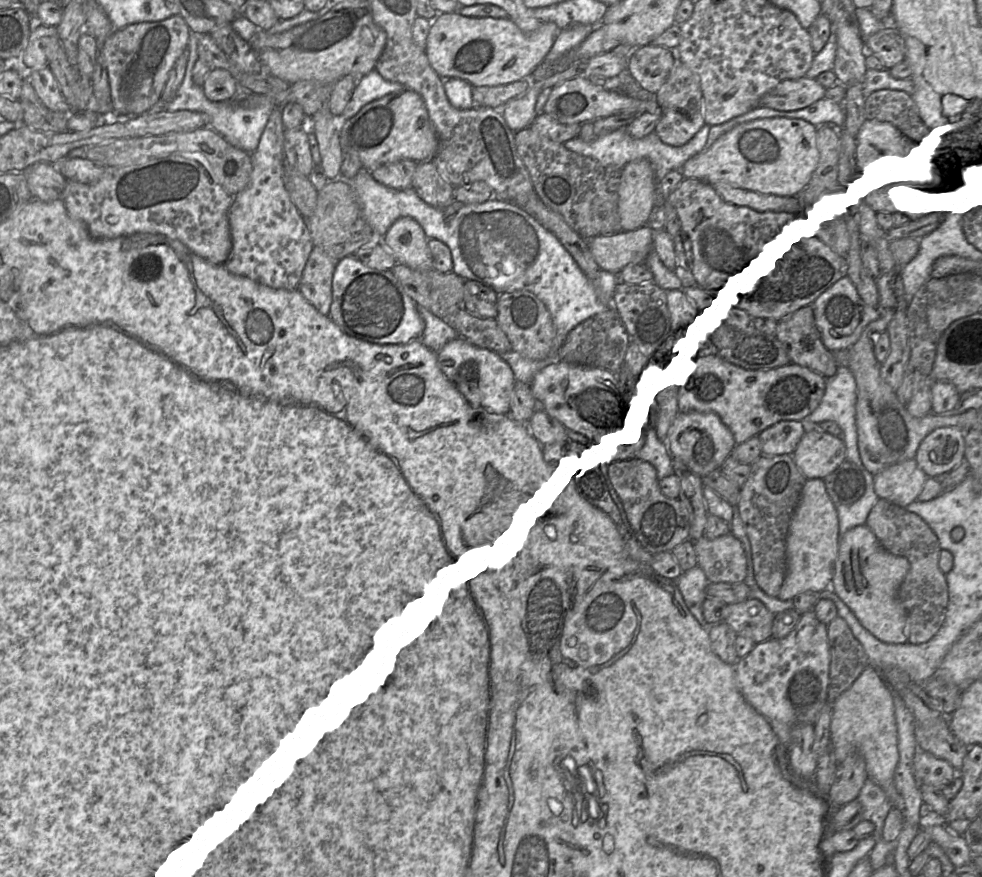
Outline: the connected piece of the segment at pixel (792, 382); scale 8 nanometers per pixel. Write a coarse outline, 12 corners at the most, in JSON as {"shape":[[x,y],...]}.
{"shape":[[690,352],[677,411],[717,414],[739,444],[818,407],[826,378]]}

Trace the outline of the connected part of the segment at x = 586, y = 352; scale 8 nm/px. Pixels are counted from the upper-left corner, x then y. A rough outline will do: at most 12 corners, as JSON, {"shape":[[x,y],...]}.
{"shape":[[615,308],[576,326],[558,359],[619,374],[630,344]]}

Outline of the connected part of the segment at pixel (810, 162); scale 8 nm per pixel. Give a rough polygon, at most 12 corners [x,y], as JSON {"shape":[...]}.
{"shape":[[765,118],[687,160],[685,178],[796,198],[817,127]]}

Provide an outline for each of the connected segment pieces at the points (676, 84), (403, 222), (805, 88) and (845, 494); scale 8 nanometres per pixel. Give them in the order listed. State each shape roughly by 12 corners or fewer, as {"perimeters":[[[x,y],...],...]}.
{"perimeters":[[[680,59],[655,95],[655,133],[687,144],[705,122],[700,78]],[[414,219],[396,220],[381,243],[397,263],[433,269],[428,238]],[[816,79],[785,80],[759,107],[792,112],[825,98]],[[847,459],[823,480],[836,506],[865,493],[861,470]]]}

